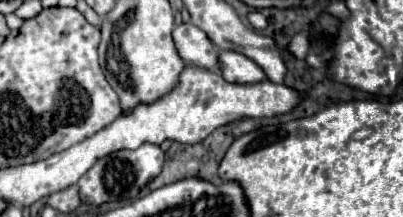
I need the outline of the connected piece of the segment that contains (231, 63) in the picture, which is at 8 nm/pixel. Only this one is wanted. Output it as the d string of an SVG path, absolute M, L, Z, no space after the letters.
M220 52L222 76L232 84L258 84L266 80L264 70L238 52Z

